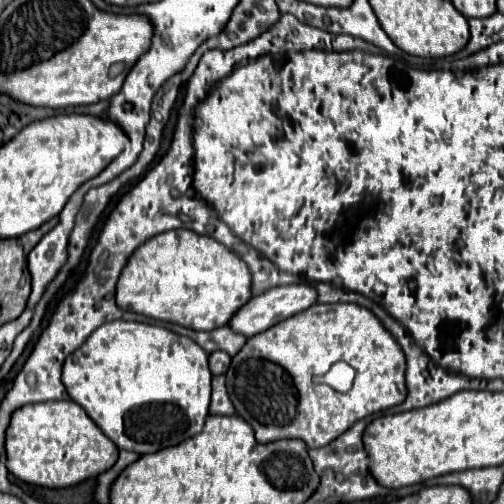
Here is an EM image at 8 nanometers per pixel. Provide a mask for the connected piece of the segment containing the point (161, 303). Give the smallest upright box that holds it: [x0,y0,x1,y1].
[116,230,252,330]

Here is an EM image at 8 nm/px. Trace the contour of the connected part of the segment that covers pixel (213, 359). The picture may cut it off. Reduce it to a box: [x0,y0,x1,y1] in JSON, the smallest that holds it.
[208,350,230,374]

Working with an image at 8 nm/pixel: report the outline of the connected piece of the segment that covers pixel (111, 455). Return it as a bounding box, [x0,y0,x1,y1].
[4,400,118,488]

